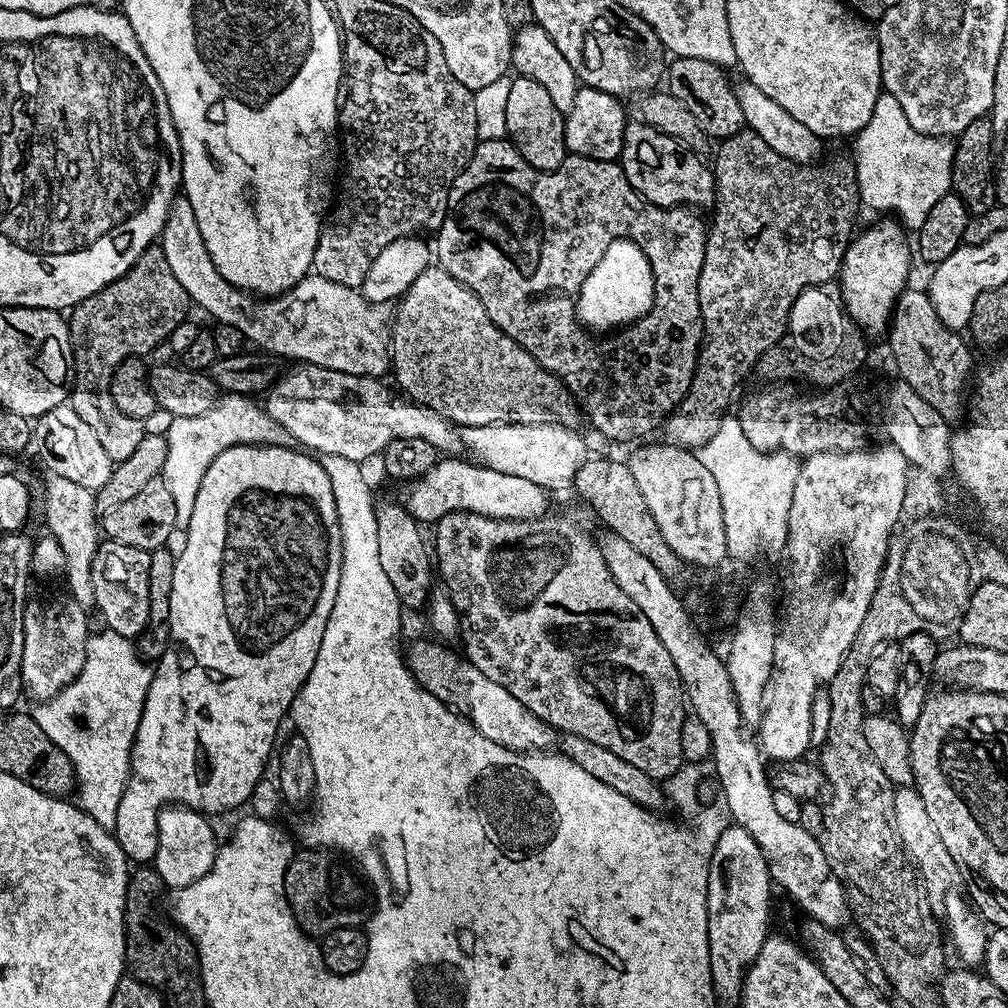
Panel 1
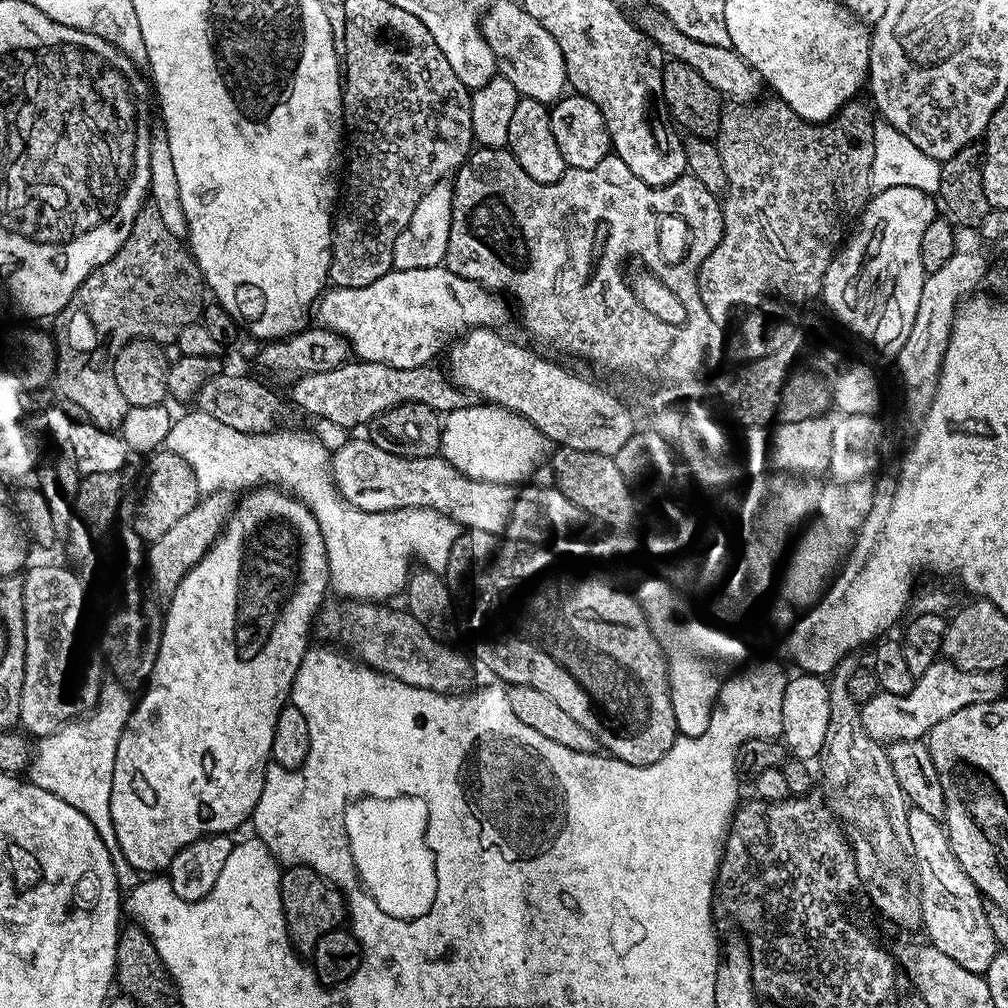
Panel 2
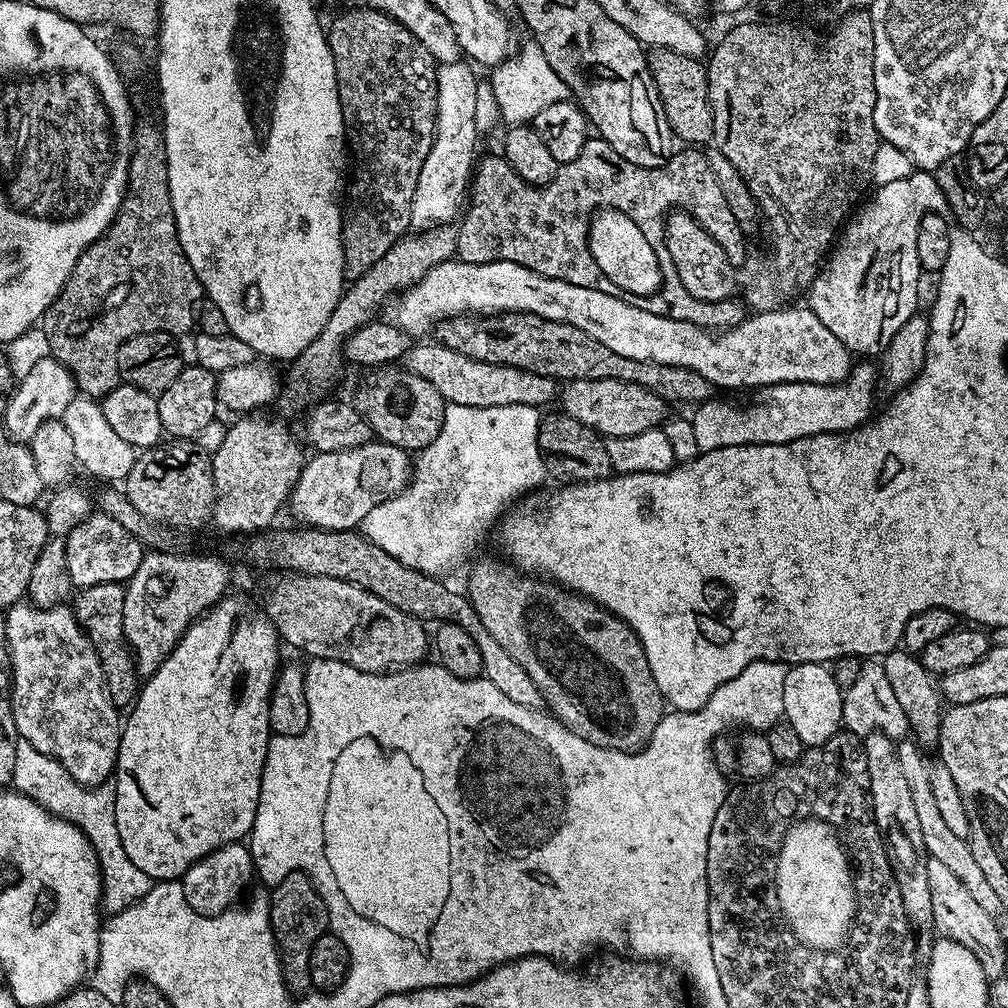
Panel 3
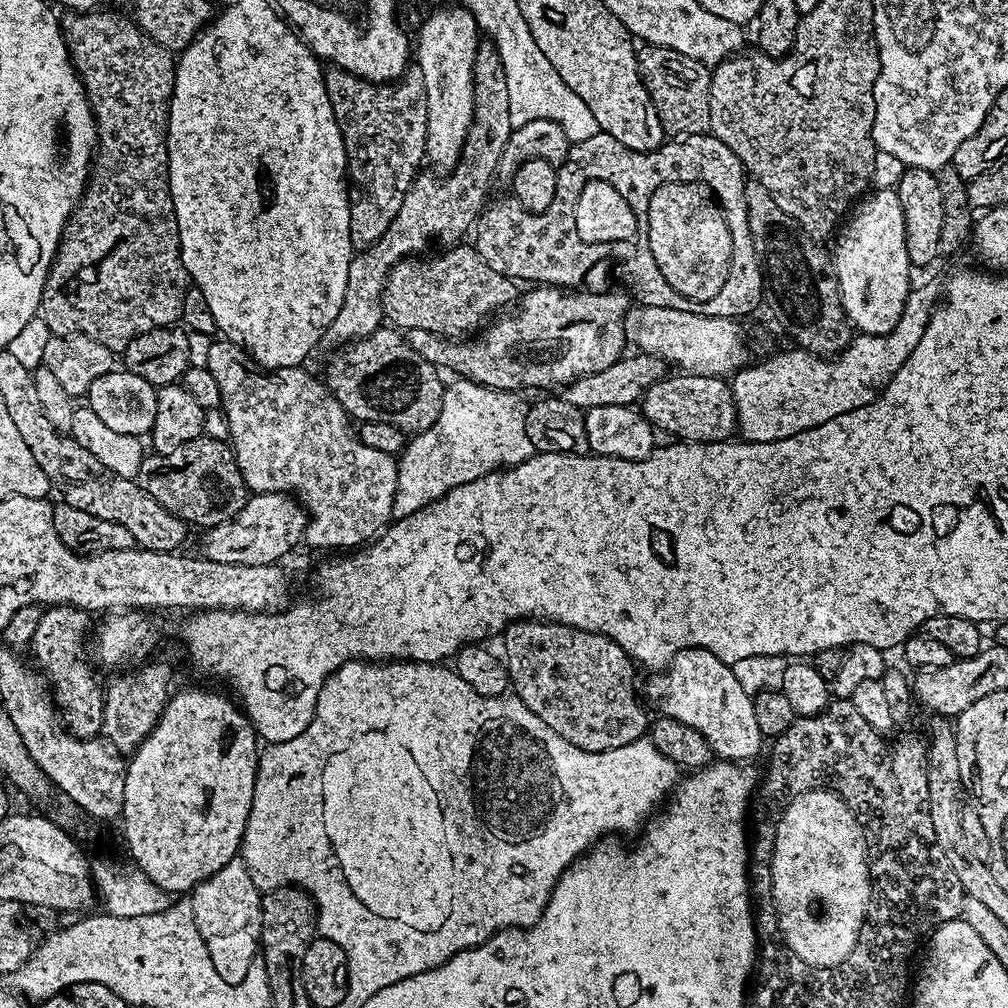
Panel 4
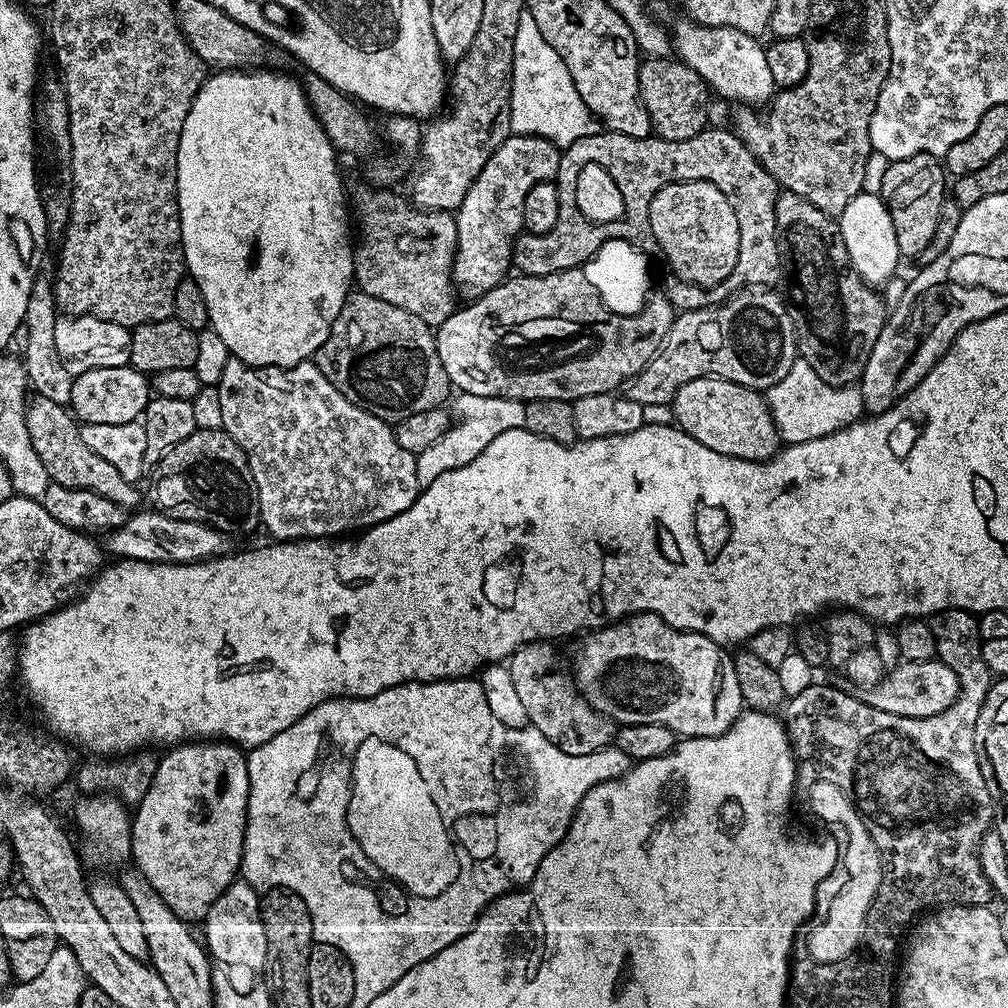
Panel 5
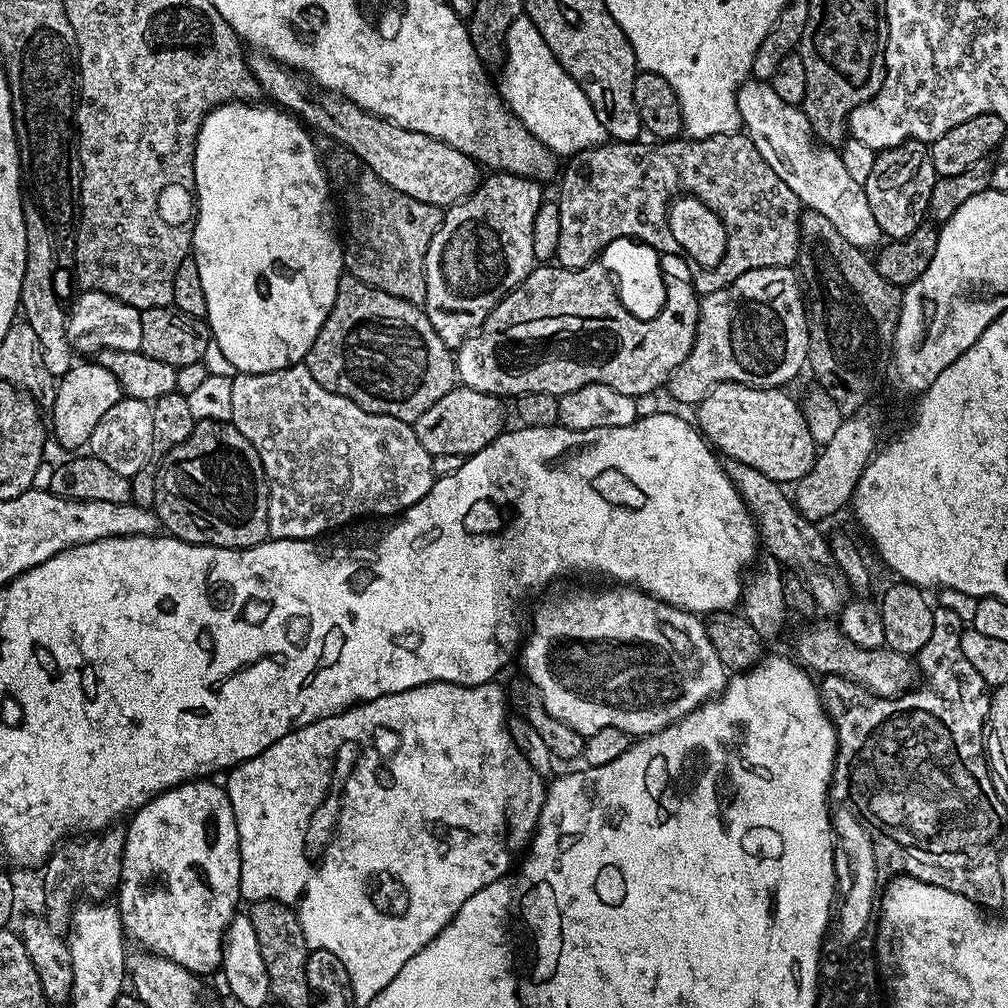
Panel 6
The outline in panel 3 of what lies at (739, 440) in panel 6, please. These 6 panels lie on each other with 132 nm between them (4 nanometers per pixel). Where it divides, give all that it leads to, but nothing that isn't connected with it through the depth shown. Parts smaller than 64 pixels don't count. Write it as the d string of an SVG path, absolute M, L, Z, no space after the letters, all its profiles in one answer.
M569 380L563 385L558 400L564 403L562 411L565 416L590 426L605 438L642 434L642 430L659 428L665 423L664 415L669 408L664 397L651 388L621 380Z

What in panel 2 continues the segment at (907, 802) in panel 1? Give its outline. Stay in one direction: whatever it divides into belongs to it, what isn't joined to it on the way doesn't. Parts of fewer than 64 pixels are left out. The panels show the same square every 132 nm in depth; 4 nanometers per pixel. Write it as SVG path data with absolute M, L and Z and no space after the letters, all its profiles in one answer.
M909 807L908 833L918 877L919 923L924 924L927 943L942 950L946 958L954 958L958 966L966 966L966 970L971 972L987 973L990 962L994 962L998 955L998 945L987 922L986 900L972 879L964 873L958 858L954 858L948 829L934 814L925 814L922 810Z

